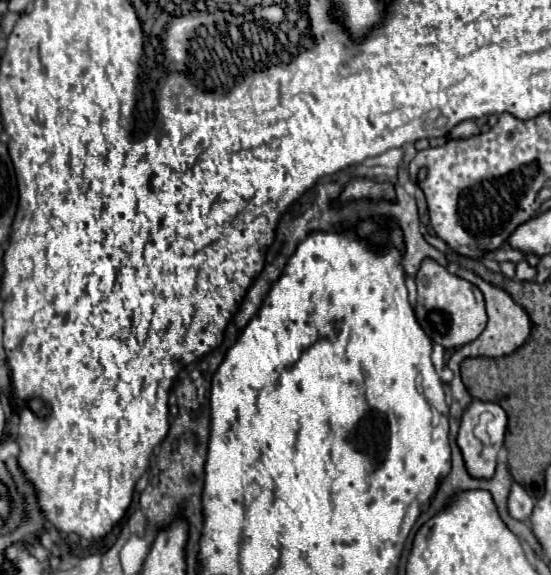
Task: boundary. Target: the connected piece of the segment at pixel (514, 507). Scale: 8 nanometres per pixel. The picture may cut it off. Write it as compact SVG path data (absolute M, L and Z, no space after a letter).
M513 482L511 486L509 498L507 498L507 510L509 510L509 516L515 520L527 520L533 510L533 498L517 482Z

